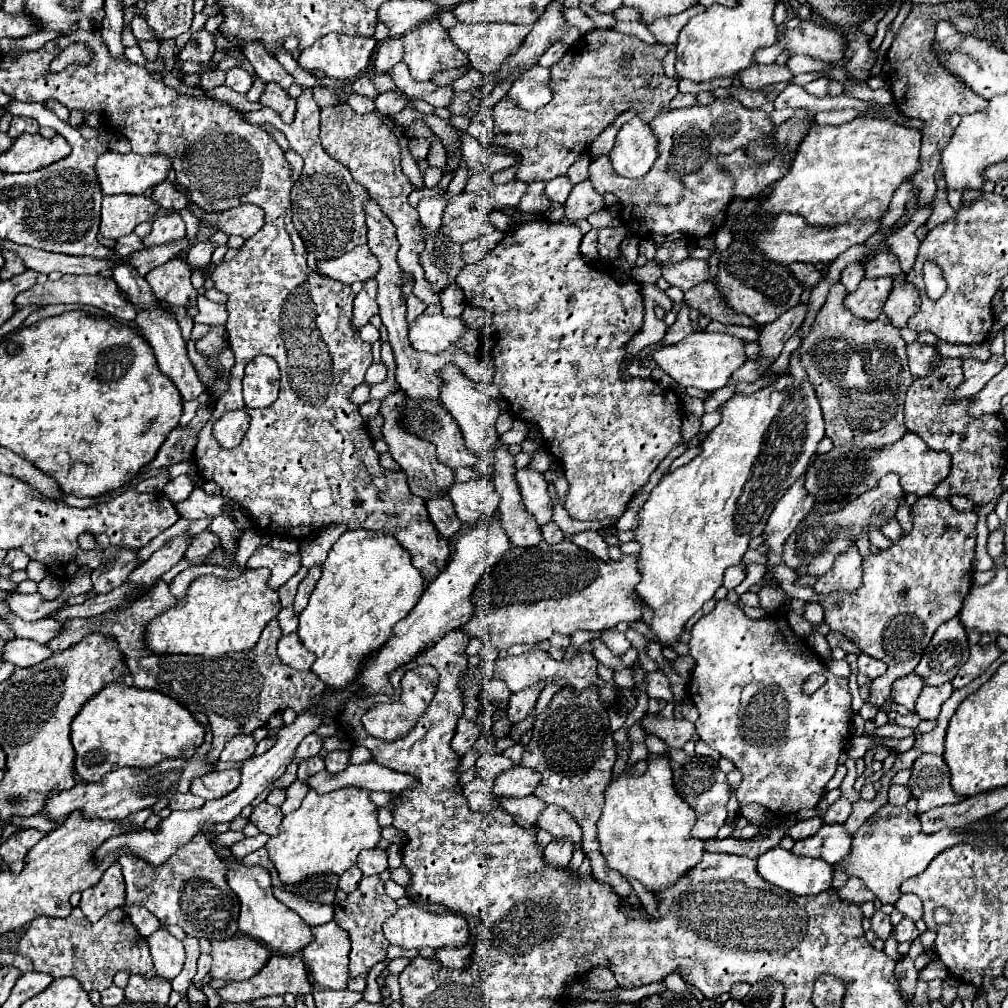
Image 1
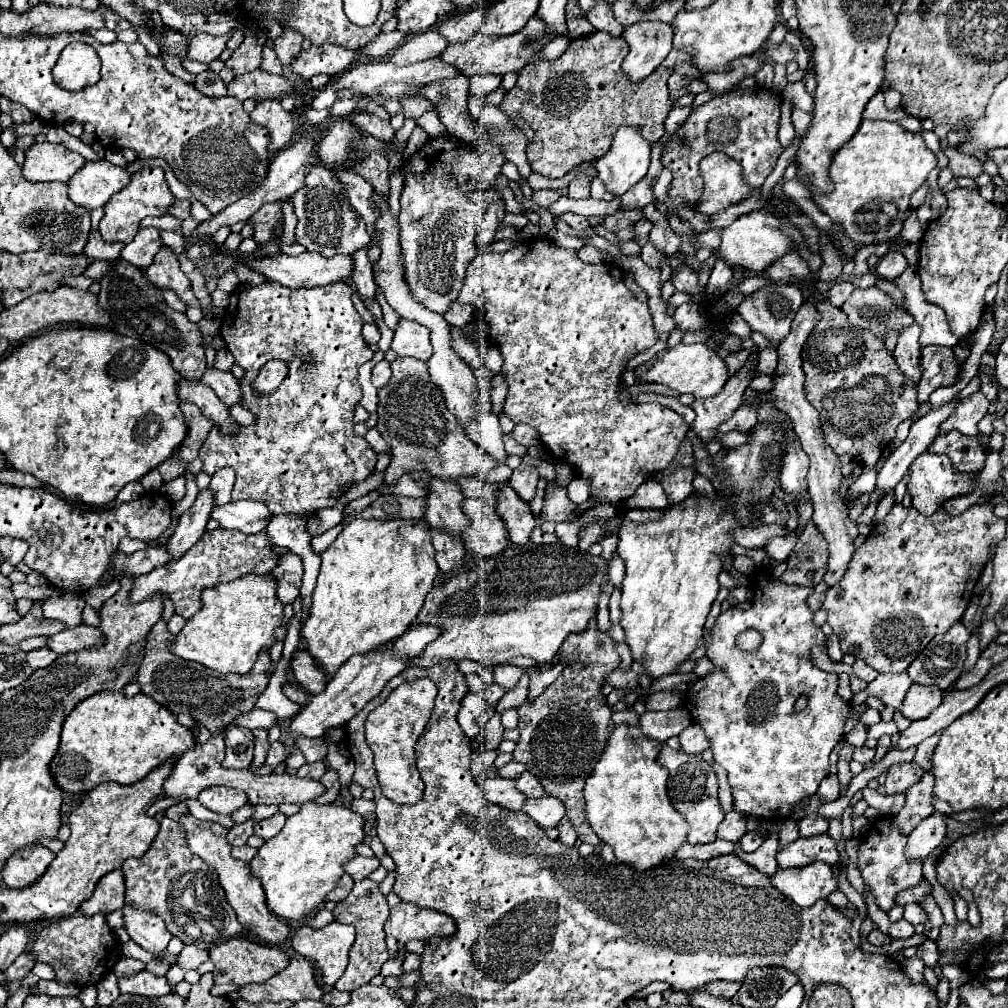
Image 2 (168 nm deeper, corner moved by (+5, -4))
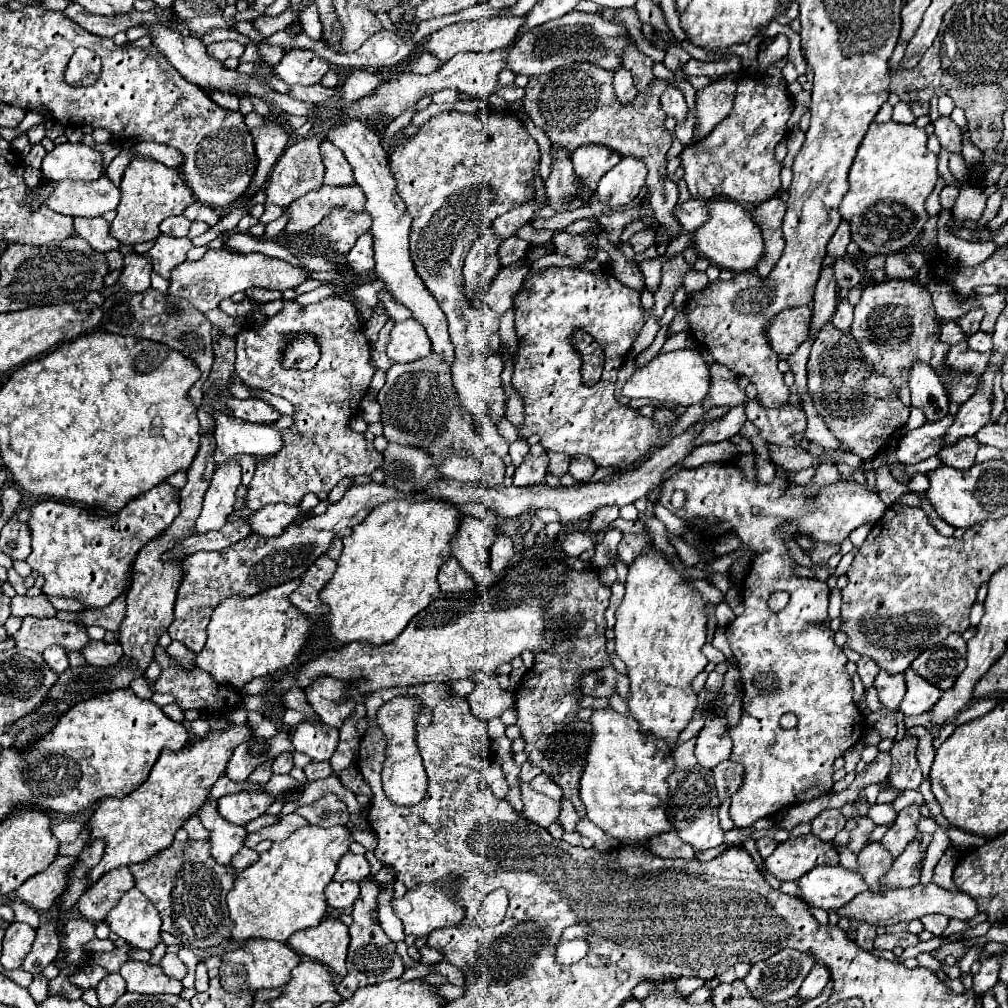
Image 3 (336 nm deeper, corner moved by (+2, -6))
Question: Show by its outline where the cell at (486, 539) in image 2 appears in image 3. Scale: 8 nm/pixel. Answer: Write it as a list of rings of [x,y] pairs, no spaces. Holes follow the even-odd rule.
[[[498,534],[498,538],[494,540],[492,544],[492,560],[490,560],[490,566],[494,572],[500,572],[504,570],[514,558],[514,544],[508,536],[504,534]]]

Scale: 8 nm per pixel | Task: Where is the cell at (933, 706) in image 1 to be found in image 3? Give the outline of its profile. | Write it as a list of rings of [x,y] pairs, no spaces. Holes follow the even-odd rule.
[[[910,668],[906,670],[906,688],[908,688],[906,696],[900,704],[900,712],[904,716],[916,716],[916,714],[930,710],[944,694],[934,684],[926,682],[922,676],[914,674]]]

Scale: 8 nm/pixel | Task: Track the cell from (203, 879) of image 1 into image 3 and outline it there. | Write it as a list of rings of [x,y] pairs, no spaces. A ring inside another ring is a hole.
[[[190,838],[184,842],[174,840],[170,848],[158,852],[150,860],[132,864],[130,872],[136,888],[144,892],[160,912],[162,930],[180,938],[186,948],[204,950],[230,940],[234,922],[226,910],[226,896],[234,886],[234,876],[214,862],[208,842]]]

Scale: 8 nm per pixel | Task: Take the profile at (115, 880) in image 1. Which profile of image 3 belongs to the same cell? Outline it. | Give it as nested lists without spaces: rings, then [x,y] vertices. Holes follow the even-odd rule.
[[[116,868],[106,872],[98,884],[90,886],[78,900],[78,910],[92,922],[102,922],[108,912],[120,902],[120,898],[134,888],[134,878],[128,868]]]

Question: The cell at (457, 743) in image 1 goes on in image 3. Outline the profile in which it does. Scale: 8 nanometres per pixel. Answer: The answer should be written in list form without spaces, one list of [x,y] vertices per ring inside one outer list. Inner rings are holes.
[[[490,676],[476,684],[476,688],[468,694],[468,702],[470,702],[472,714],[476,718],[490,722],[490,720],[498,718],[504,710],[514,706],[514,696],[504,692],[502,688],[498,688],[496,676]]]

